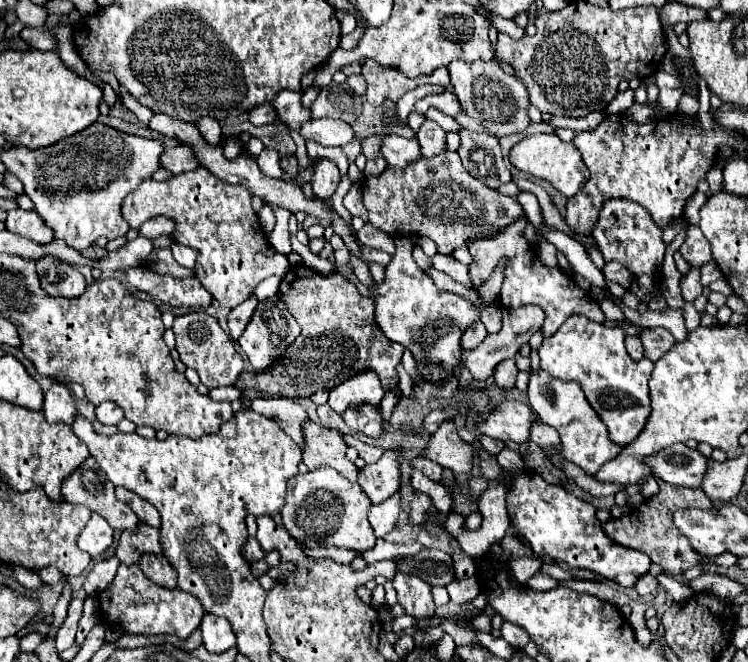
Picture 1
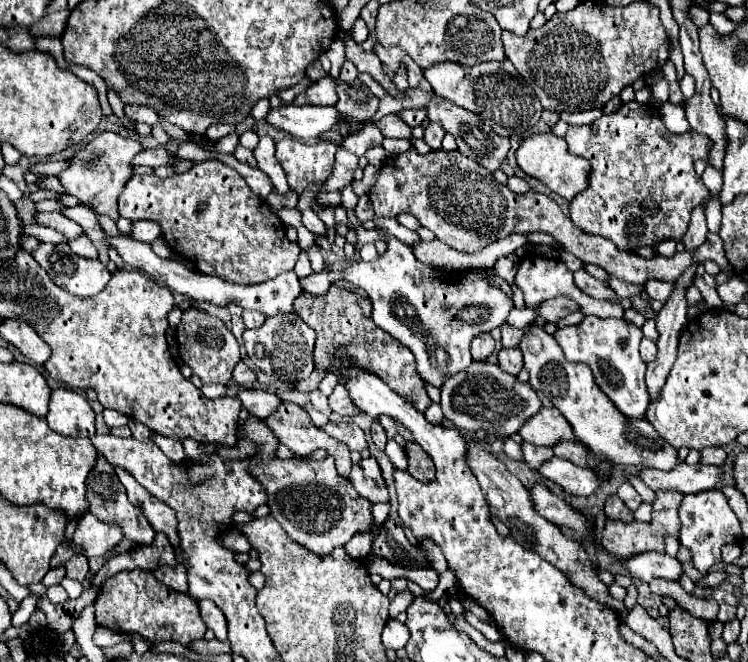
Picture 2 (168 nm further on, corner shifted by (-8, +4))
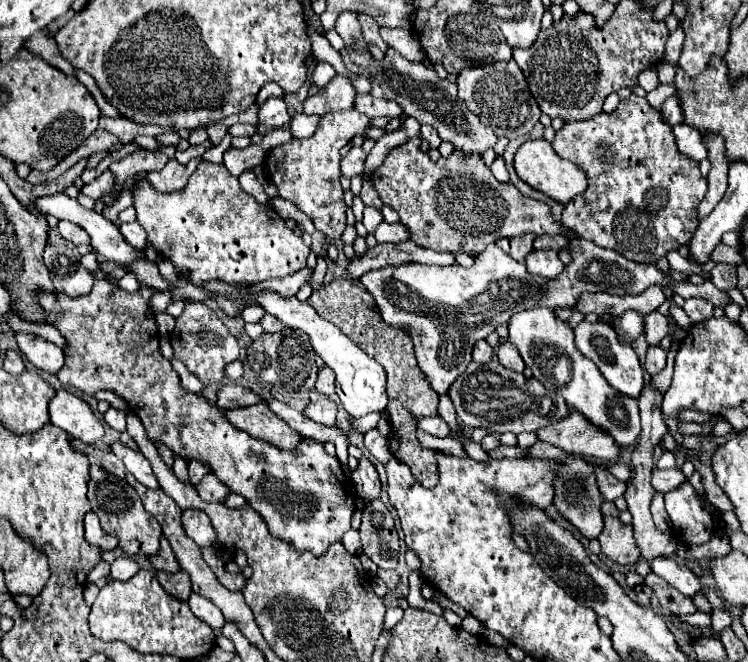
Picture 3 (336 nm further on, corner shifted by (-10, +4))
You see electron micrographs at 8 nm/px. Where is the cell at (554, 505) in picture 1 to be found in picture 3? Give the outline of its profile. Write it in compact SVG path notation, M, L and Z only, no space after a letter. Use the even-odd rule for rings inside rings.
M656 558L652 560L652 572L664 578L668 584L672 584L676 590L680 590L684 596L692 596L702 590L698 578L692 574L692 570L678 562L676 558Z

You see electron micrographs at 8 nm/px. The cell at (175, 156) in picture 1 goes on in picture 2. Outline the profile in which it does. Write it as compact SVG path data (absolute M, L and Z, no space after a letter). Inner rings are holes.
M152 148L152 150L142 150L138 152L138 156L134 156L134 166L164 166L168 164L168 160L176 160L176 156L172 156L170 152L166 152L164 148Z

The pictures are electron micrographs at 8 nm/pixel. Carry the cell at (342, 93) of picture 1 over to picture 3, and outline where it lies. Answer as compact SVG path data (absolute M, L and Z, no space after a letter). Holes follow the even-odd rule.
M358 94L354 100L354 108L360 114L366 114L370 118L378 118L378 116L390 116L396 118L402 114L402 108L396 106L392 100L386 98L376 98L372 94Z

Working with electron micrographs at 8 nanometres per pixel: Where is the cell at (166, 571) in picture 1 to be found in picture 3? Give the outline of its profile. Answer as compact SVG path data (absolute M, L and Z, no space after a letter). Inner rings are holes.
M180 570L176 574L168 574L168 572L158 572L158 582L162 584L162 588L180 598L180 600L188 600L188 596L192 594L192 582L190 582L190 576L188 572Z

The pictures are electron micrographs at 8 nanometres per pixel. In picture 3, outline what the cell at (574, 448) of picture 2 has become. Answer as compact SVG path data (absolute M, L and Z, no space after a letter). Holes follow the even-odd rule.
M596 464L596 482L600 488L600 494L604 500L616 500L618 496L622 496L626 492L626 482L618 480L608 468L606 464Z

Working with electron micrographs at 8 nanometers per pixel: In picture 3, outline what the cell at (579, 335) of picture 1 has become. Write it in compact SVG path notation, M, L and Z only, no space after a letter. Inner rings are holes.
M582 320L574 328L574 342L576 342L576 348L598 366L598 370L602 372L602 376L614 390L618 390L620 394L628 398L640 398L640 392L644 386L644 370L640 366L640 360L636 352L632 350L632 346L622 344L618 340L618 334L610 324L600 324L600 322L592 324L592 322Z

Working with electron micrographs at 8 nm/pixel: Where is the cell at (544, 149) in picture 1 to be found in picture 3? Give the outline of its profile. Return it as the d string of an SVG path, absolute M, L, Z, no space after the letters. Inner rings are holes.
M538 138L538 140L526 140L518 150L516 150L516 156L514 156L514 168L516 168L516 174L526 182L530 184L532 188L544 192L546 196L558 200L560 204L568 204L574 196L580 196L584 190L586 190L586 174L576 166L572 164L570 160L564 160L560 158L552 144L546 140L546 138Z

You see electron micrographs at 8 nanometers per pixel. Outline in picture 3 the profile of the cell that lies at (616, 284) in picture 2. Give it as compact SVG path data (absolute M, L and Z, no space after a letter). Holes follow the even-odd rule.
M570 240L572 264L564 268L560 280L540 280L526 274L524 264L512 260L500 246L490 244L472 268L454 266L426 266L426 264L400 264L392 268L371 270L360 278L366 290L374 296L382 320L396 330L408 332L414 342L414 352L422 374L428 384L446 394L448 386L464 368L472 362L472 346L476 340L486 338L496 326L506 324L516 312L534 306L546 306L550 310L558 306L572 306L576 296L584 292L610 292L616 296L640 294L652 284L672 286L682 298L704 298L714 306L728 304L726 292L720 292L710 280L700 286L690 282L678 284L672 278L664 278L654 264L636 264L626 260L618 252L600 248L590 240Z

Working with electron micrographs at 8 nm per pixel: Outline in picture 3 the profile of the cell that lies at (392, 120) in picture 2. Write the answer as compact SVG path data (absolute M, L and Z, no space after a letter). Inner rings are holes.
M350 110L328 112L320 118L318 130L308 140L292 138L288 144L276 146L264 160L264 170L270 180L278 186L278 194L284 200L294 202L304 214L314 220L316 230L320 230L330 240L338 240L346 228L346 204L340 186L340 150L356 136L366 134L370 128L370 118Z

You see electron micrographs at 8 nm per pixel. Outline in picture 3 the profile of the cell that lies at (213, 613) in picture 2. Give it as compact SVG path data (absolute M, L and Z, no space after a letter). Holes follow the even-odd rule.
M192 592L192 596L188 598L188 606L190 606L190 610L200 618L200 620L204 620L210 628L214 628L214 630L222 630L222 626L226 624L226 620L224 620L224 616L222 616L222 612L218 610L218 606L214 606L208 598L204 598L204 596L200 596L200 594L194 594Z

